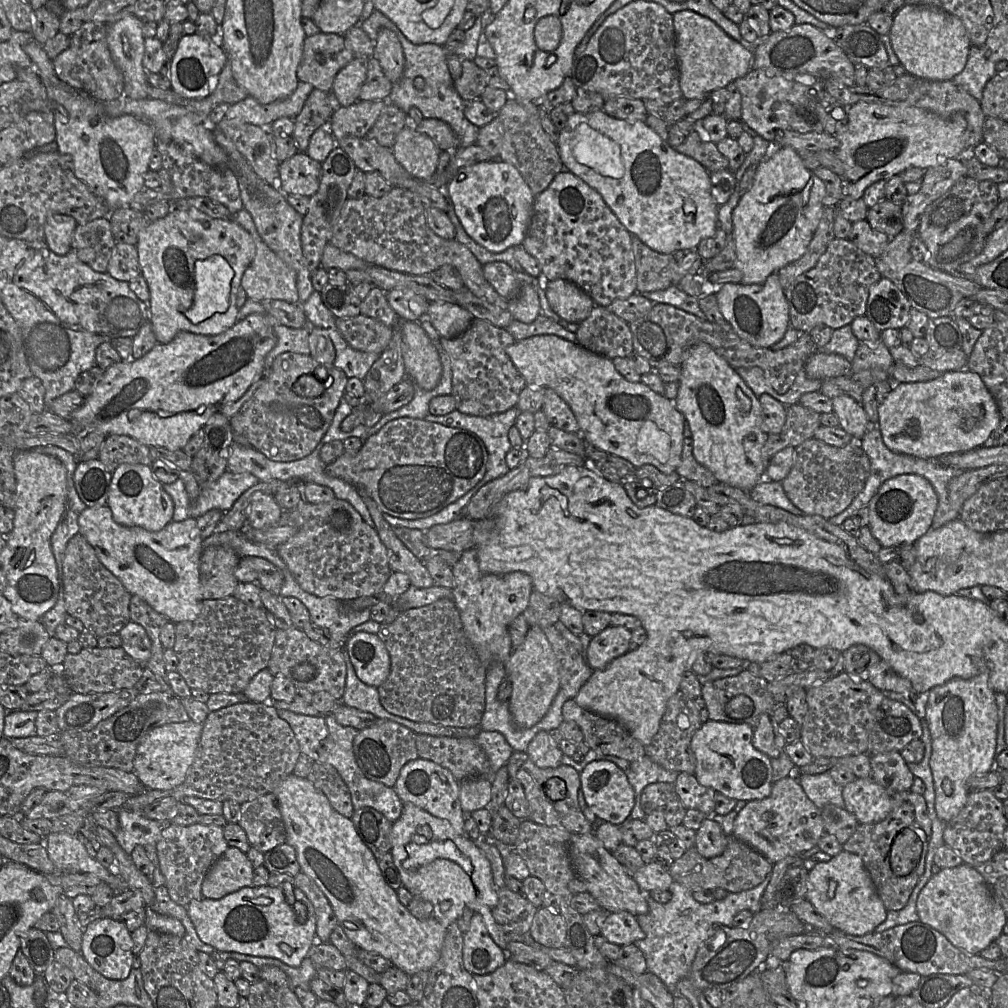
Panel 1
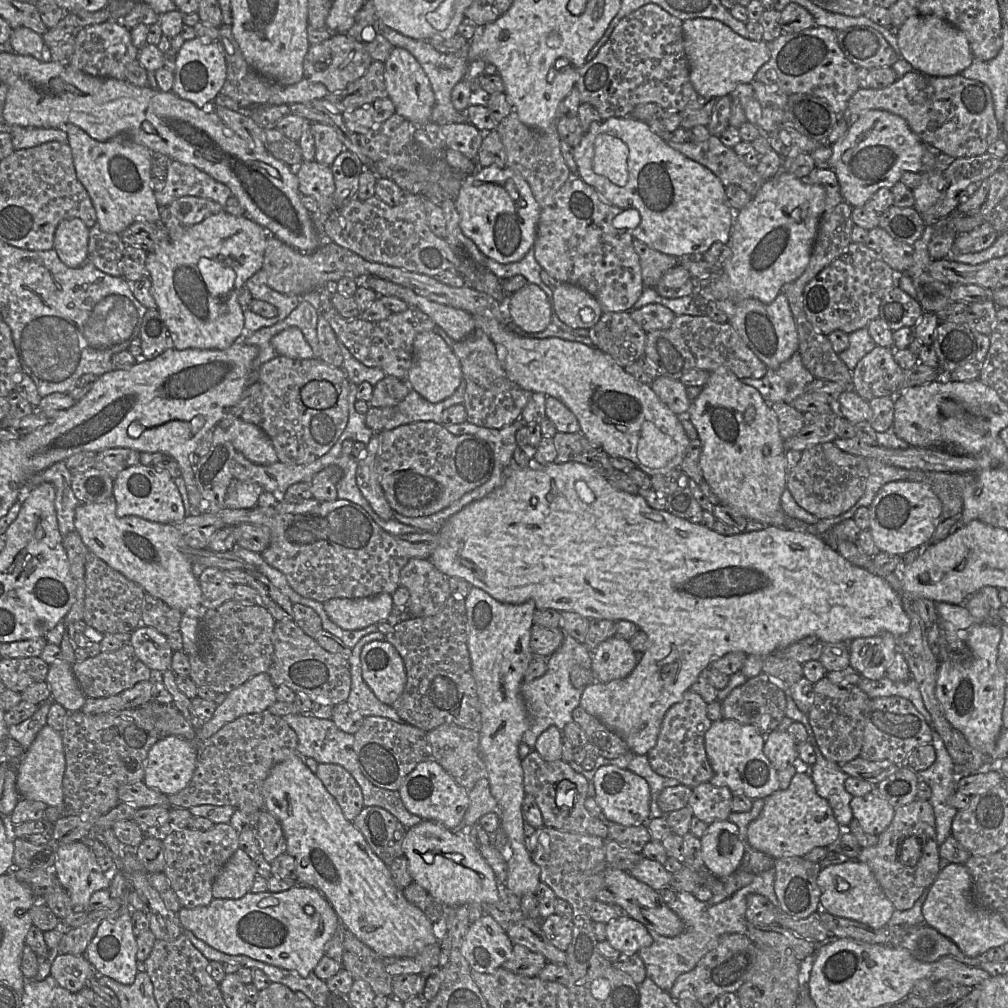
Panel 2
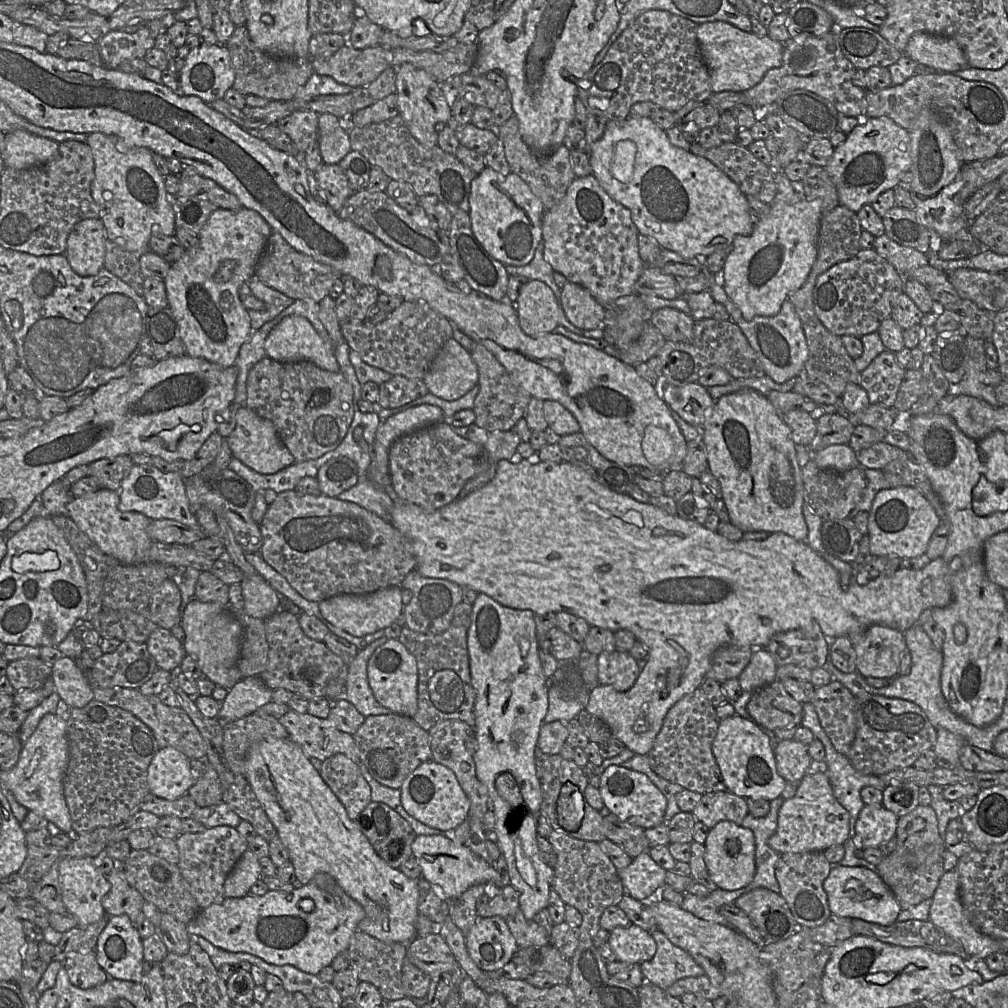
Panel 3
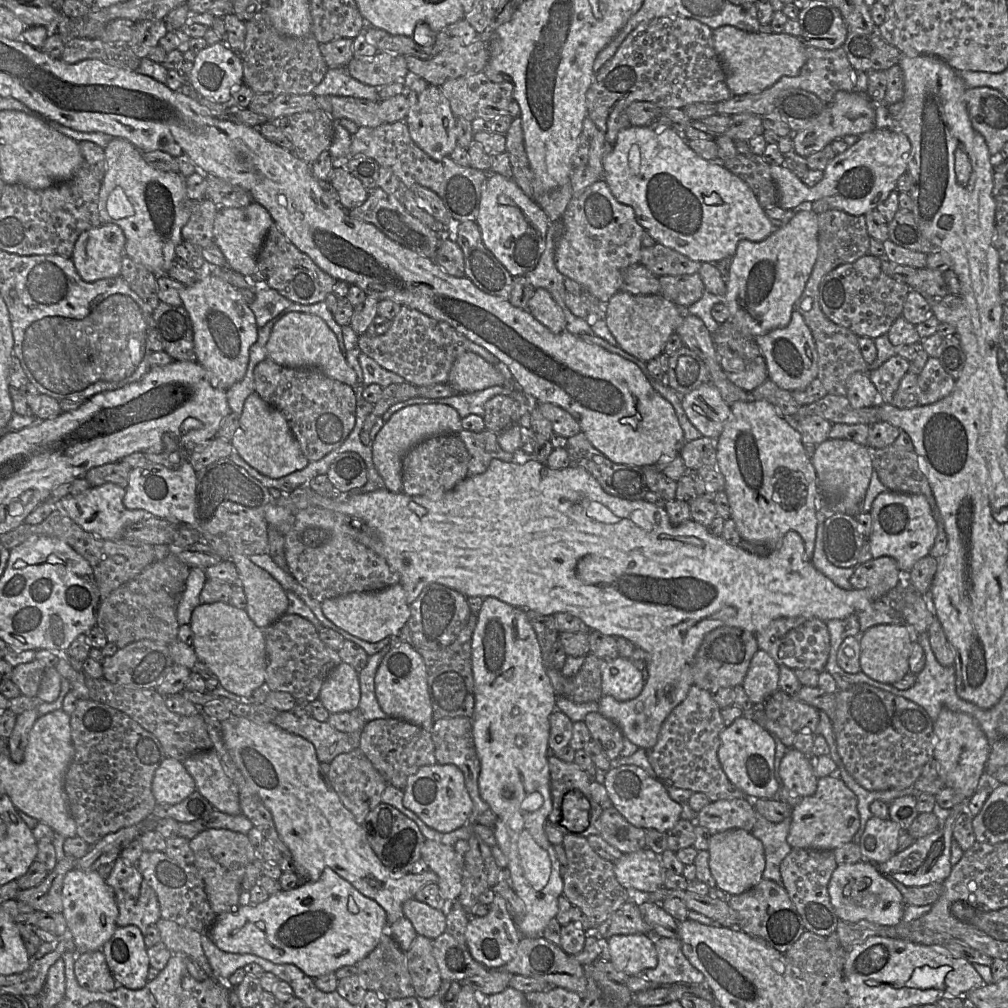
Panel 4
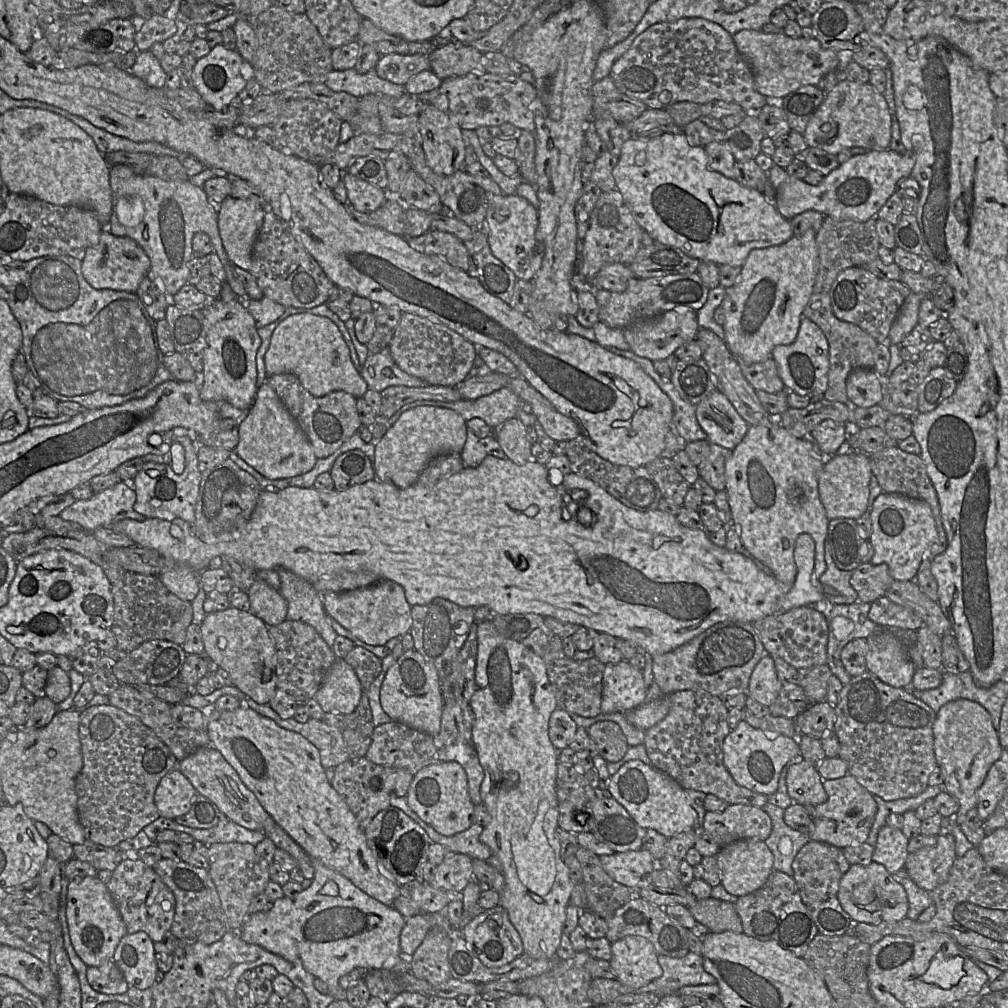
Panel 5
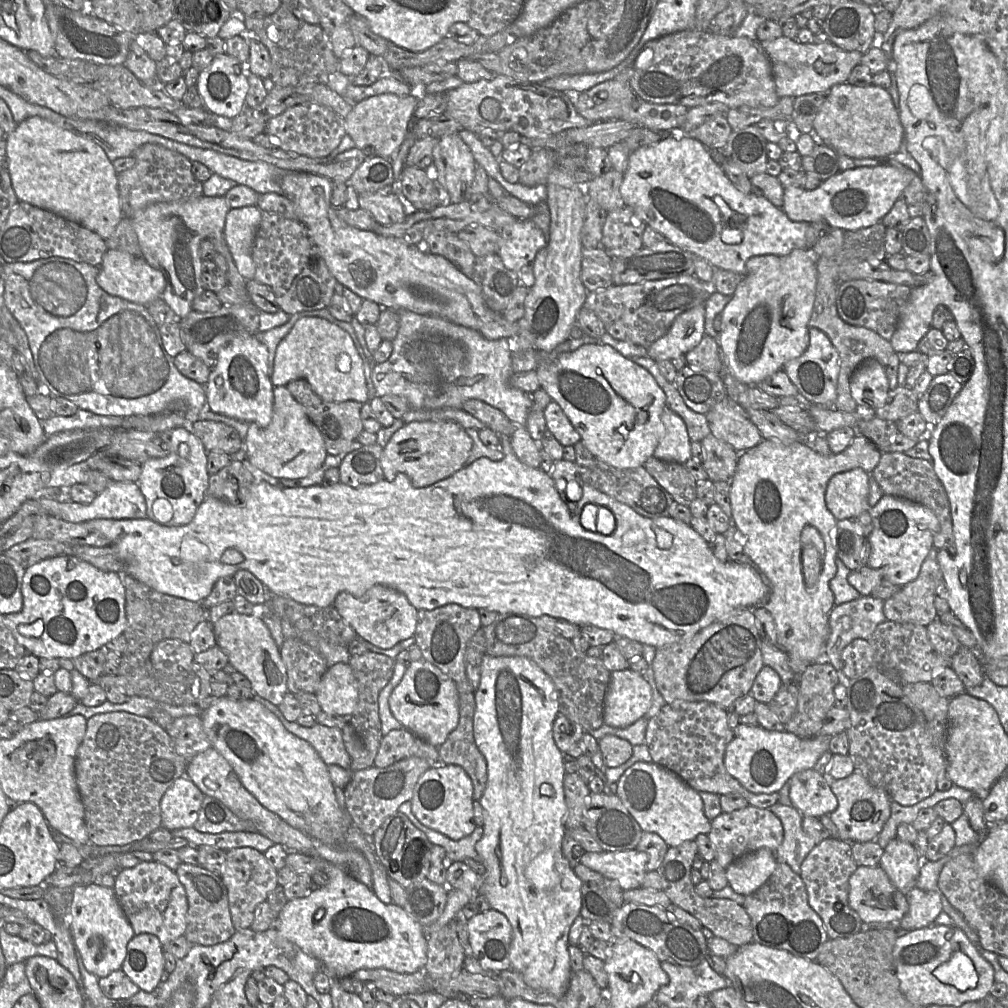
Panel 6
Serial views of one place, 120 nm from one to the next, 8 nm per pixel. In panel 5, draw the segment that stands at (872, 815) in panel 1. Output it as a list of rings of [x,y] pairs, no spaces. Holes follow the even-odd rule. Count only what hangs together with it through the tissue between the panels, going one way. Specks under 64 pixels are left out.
[[[883,826],[877,836],[872,861],[883,865],[891,875],[895,875],[904,869],[909,855],[908,840],[900,829]]]

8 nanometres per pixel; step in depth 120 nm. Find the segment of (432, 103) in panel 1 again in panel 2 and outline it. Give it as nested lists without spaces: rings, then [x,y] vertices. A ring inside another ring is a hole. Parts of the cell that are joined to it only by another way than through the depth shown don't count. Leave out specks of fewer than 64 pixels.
[[[381,22],[379,23],[379,34],[384,36],[394,47],[401,47],[409,51],[416,58],[428,76],[435,96],[435,104],[432,109],[430,121],[435,122],[440,126],[446,123],[469,122],[466,113],[457,111],[451,100],[454,86],[459,81],[466,78],[470,68],[470,62],[468,60],[469,44],[455,53],[441,53],[436,50],[430,42],[409,38]]]

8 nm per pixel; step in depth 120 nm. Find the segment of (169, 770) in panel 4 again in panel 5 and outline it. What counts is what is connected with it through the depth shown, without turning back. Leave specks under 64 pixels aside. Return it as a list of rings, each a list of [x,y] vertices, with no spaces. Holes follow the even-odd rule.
[[[175,769],[160,780],[154,796],[155,805],[160,816],[174,820],[190,810],[196,794],[197,790],[187,777]]]

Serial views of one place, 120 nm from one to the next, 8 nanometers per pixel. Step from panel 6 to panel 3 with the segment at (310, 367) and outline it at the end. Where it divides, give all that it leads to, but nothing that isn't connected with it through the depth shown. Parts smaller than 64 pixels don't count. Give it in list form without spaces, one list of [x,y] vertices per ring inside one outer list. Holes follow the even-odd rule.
[[[300,316],[283,318],[267,335],[264,349],[275,361],[309,361],[329,372],[340,371],[334,350],[328,350],[311,323]]]

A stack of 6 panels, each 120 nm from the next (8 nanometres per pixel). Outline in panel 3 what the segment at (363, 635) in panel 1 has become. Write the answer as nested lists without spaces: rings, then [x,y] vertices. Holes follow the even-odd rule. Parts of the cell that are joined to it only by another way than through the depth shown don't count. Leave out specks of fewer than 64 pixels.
[[[397,639],[379,646],[368,662],[367,676],[376,700],[394,714],[412,718],[418,710],[418,668],[416,658]]]

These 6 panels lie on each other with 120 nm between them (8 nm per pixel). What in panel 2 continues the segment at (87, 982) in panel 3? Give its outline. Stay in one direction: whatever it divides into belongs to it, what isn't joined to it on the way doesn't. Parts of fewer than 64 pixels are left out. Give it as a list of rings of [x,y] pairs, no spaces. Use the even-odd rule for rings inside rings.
[[[55,953],[52,956],[50,976],[72,993],[86,987],[88,980],[96,975],[95,968],[84,954]]]

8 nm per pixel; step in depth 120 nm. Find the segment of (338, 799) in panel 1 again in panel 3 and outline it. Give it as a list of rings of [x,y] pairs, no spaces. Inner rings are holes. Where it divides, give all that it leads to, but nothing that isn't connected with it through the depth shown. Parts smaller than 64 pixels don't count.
[[[336,754],[322,762],[319,772],[345,807],[353,821],[359,817],[371,801],[371,788],[360,768],[343,754]]]

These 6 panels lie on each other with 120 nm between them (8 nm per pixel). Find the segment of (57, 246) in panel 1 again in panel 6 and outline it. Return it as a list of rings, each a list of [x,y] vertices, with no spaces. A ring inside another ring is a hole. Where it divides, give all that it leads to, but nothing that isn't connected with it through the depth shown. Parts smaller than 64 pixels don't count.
[[[108,249],[99,266],[98,285],[108,294],[118,296],[127,301],[147,306],[150,302],[161,298],[166,286],[164,275],[150,266],[141,256],[133,256],[120,250]]]

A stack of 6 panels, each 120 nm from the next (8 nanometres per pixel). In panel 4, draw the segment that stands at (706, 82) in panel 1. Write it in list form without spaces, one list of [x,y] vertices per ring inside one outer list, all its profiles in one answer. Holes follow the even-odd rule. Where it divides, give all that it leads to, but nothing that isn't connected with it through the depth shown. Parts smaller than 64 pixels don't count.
[[[721,26],[713,30],[713,43],[733,95],[759,93],[781,77],[798,75],[806,62],[805,41],[785,33],[748,33],[734,26]]]

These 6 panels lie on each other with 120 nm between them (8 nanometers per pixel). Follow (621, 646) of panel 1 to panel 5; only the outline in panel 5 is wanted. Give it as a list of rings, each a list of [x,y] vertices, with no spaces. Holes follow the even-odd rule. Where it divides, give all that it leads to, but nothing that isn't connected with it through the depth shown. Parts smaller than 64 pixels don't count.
[[[629,662],[605,664],[602,713],[625,713],[646,702],[643,672]]]

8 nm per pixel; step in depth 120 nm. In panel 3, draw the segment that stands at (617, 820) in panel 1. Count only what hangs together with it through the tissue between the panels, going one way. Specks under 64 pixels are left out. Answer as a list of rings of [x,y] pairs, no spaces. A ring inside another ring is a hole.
[[[611,765],[600,775],[599,790],[605,810],[621,821],[643,829],[657,827],[664,823],[667,799],[646,774],[622,765]]]

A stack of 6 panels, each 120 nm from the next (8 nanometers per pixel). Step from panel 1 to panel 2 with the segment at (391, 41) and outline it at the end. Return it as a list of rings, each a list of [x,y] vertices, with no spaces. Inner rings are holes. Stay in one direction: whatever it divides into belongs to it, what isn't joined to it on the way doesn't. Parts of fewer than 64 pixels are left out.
[[[394,47],[384,65],[388,97],[392,100],[396,113],[403,116],[415,127],[422,127],[430,121],[435,104],[434,92],[425,71],[416,58],[401,47]]]

